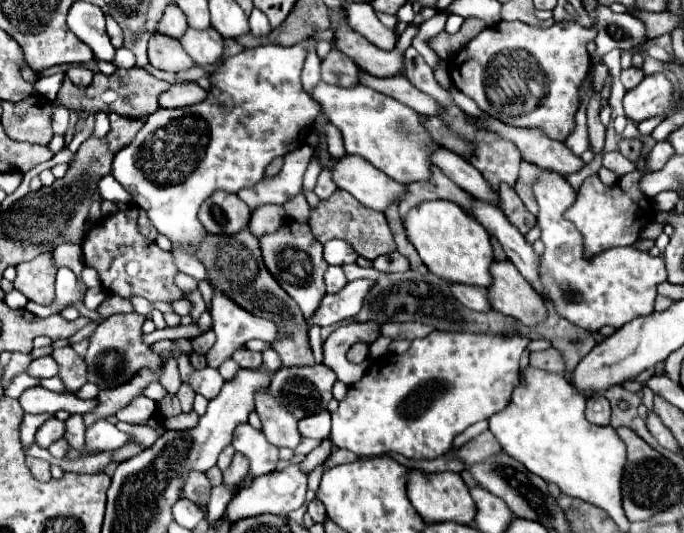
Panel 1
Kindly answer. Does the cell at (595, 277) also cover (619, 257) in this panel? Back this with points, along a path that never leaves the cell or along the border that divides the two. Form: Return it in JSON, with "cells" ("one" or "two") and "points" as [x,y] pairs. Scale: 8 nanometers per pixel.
{"cells":"one","points":[[604,269]]}

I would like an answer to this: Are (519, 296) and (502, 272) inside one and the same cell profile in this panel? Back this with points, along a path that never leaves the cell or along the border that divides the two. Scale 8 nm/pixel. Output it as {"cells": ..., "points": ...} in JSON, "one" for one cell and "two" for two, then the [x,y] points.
{"cells":"one","points":[[512,285]]}

